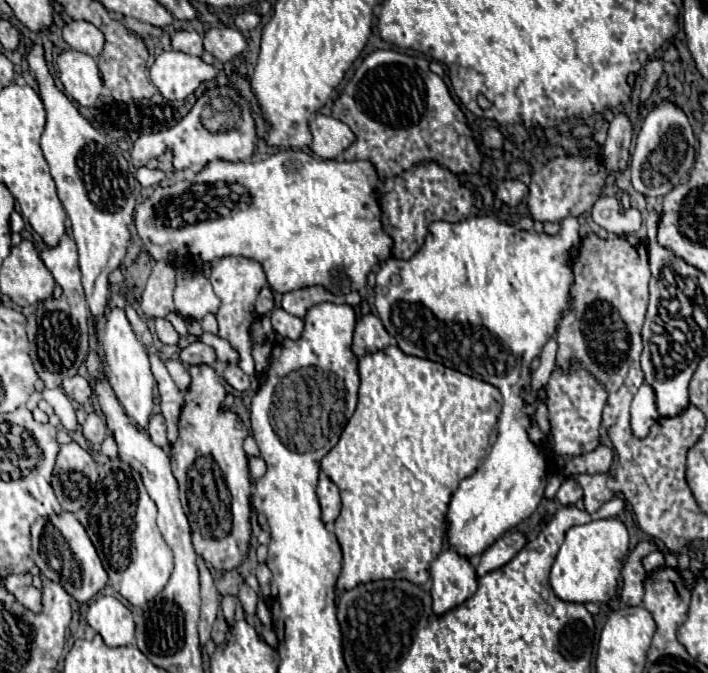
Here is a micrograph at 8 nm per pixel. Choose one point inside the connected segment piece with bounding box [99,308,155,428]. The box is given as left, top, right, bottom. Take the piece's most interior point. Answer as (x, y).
(130, 377)

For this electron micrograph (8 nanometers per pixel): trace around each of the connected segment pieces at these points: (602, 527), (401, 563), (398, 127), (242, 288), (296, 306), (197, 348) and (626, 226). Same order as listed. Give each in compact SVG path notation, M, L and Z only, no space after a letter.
M591 520L589 524L569 528L551 570L551 586L555 594L567 602L609 602L617 592L627 550L629 534L621 520Z
M387 346L379 352L365 354L363 358L359 358L359 374L361 374L361 388L359 388L359 402L357 402L357 410L355 414L349 418L347 426L341 432L339 442L331 448L331 452L321 460L321 470L337 484L339 492L341 492L341 500L343 500L343 508L339 518L335 520L335 536L341 544L343 550L343 568L337 580L337 590L351 590L357 584L365 584L365 582L373 582L373 580L385 580L385 578L405 578L411 580L413 584L425 584L429 580L429 564L439 556L439 552L447 546L447 508L449 508L449 500L453 496L453 492L457 490L459 482L465 476L471 476L479 464L483 462L483 458L487 456L489 444L491 444L491 434L495 432L497 426L497 418L501 414L501 394L495 386L475 380L471 376L465 376L457 370L445 368L443 364L425 360L425 358L415 358L405 354L399 346Z
M393 50L371 52L355 70L353 78L345 84L341 96L333 102L331 116L345 122L357 138L357 142L351 144L351 152L345 150L345 158L369 160L375 166L379 178L399 176L421 160L435 160L437 164L447 166L453 174L477 174L481 168L481 152L475 144L473 130L469 128L465 114L451 98L447 84L437 74L433 74L429 64L421 58L403 56Z
M225 256L213 264L211 272L211 284L215 294L221 298L221 308L217 312L217 322L219 322L219 336L229 340L231 346L239 352L239 368L247 376L255 376L255 362L253 362L253 340L251 340L251 324L255 322L255 298L259 290L267 284L263 268L243 256Z
M307 286L307 288L299 288L299 290L293 290L293 292L287 292L287 294L283 296L281 306L283 306L289 314L293 314L293 316L297 316L297 318L303 318L305 312L307 312L311 306L315 306L315 304L319 304L319 302L325 302L325 300L337 302L337 296L331 294L331 292L327 292L323 286Z
M195 340L187 348L183 348L181 360L185 364L209 364L211 366L217 360L217 354L215 354L215 350L211 346Z
M601 196L593 206L593 218L599 226L603 226L607 232L613 232L617 236L631 234L641 228L641 214L635 208L625 210L617 198L613 196Z

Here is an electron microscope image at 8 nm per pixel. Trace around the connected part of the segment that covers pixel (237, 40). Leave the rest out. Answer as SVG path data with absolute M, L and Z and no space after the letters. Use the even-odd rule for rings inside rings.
M227 26L209 28L203 36L203 44L205 50L221 62L229 62L231 58L235 58L247 48L243 34L237 28Z

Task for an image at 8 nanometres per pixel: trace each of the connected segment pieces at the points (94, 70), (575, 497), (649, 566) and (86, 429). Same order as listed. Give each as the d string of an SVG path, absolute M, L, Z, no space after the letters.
M65 50L57 58L57 68L67 96L81 106L93 106L97 102L103 84L95 58L77 50Z
M565 478L561 488L557 490L557 500L563 504L563 506L571 506L575 502L579 502L583 498L583 490L581 486L573 480L573 478Z
M659 550L649 552L649 554L643 558L643 568L645 568L647 572L653 572L653 570L657 570L657 568L661 568L661 566L665 566L665 556L663 556L663 552L659 552Z
M89 412L87 414L87 422L83 424L83 436L93 444L101 444L107 436L107 426L105 426L105 420L103 416L99 416L97 412Z

